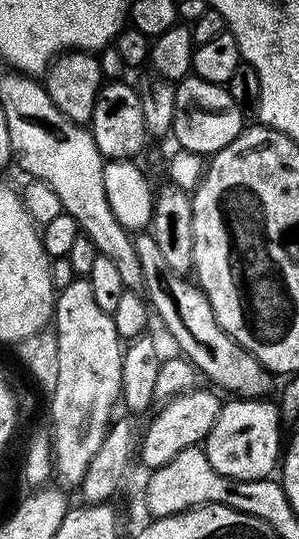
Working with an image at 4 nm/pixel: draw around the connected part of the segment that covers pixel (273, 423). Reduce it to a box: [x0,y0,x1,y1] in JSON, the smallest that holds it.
[203,398,283,480]

